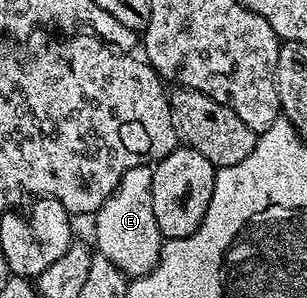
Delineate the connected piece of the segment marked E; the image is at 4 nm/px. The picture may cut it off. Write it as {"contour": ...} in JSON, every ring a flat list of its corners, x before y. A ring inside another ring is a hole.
{"contour":[[151,165,133,167,125,171,115,192,107,196,105,203,93,217,95,221,93,245,98,256,109,259,109,263,116,265,131,279,144,277,158,263,165,240,163,233,157,227,157,218,153,216,151,171]]}

